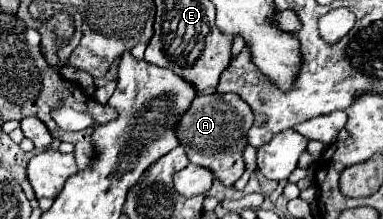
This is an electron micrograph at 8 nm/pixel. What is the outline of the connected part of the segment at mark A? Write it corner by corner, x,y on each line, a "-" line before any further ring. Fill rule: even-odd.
229,92
229,94
199,94
191,108
185,112
185,118
181,118
177,126
177,136
181,144
187,150
189,162
209,168
217,180
221,180
225,186
233,186
241,174
245,172
245,160
243,160
243,148
247,146
247,132
253,126
253,112
249,110
249,104

